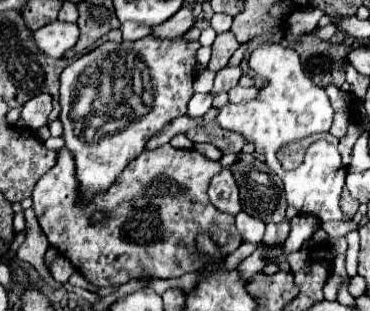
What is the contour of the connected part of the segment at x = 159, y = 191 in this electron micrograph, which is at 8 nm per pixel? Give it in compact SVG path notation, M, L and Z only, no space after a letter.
M164 144L156 150L144 150L134 162L126 166L126 170L104 194L94 194L84 204L76 194L74 158L70 150L64 148L58 152L58 164L38 180L32 194L32 208L38 222L42 222L42 230L48 242L96 288L126 284L142 272L148 272L154 278L174 278L186 272L196 272L204 266L204 262L200 262L200 258L194 254L194 238L200 232L210 230L214 242L222 248L224 254L232 254L242 242L242 236L234 226L234 216L220 212L206 194L212 176L216 176L220 168L220 162L208 160L196 150L176 150L170 144Z

